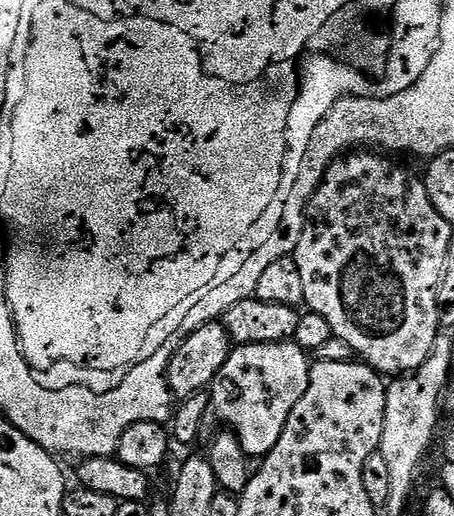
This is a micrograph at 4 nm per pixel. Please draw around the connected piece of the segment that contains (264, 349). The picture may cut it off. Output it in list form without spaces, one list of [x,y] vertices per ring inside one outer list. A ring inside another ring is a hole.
[[[295,341],[263,342],[236,346],[222,364],[222,372],[210,387],[210,410],[218,421],[238,436],[242,448],[253,460],[263,460],[282,440],[282,428],[294,412],[294,404],[306,396],[313,363]]]

